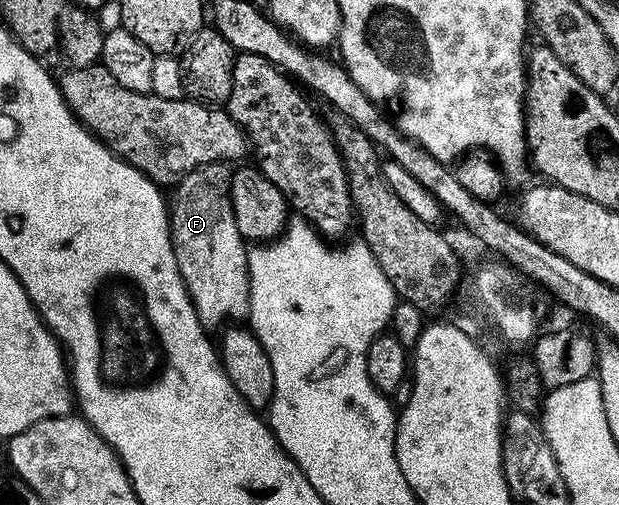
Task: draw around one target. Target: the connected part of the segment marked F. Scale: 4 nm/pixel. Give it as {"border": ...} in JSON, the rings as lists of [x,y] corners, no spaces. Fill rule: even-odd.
{"border":[[[219,161],[198,167],[176,182],[174,186],[176,198],[173,201],[171,198],[170,201],[172,246],[178,263],[178,271],[182,275],[186,291],[194,303],[194,311],[198,315],[198,319],[209,331],[215,330],[215,325],[224,327],[229,323],[243,322],[250,311],[248,249],[245,238],[241,237],[238,231],[238,223],[234,223],[232,201],[228,198],[232,175],[233,170],[227,164]]]}

